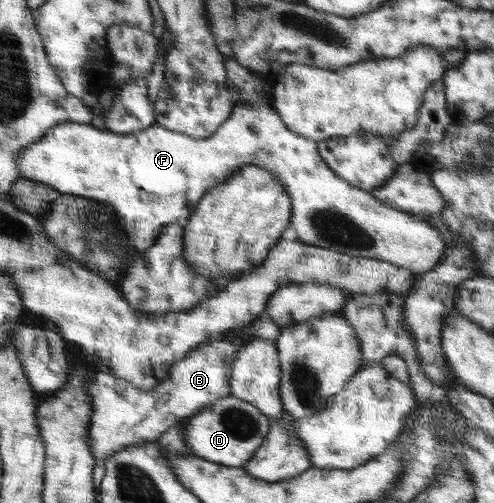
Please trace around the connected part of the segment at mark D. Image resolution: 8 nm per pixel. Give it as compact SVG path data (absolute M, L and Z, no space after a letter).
M226 396L188 417L184 439L196 457L229 467L241 467L261 446L271 426L271 418L261 413L253 404L235 396Z

